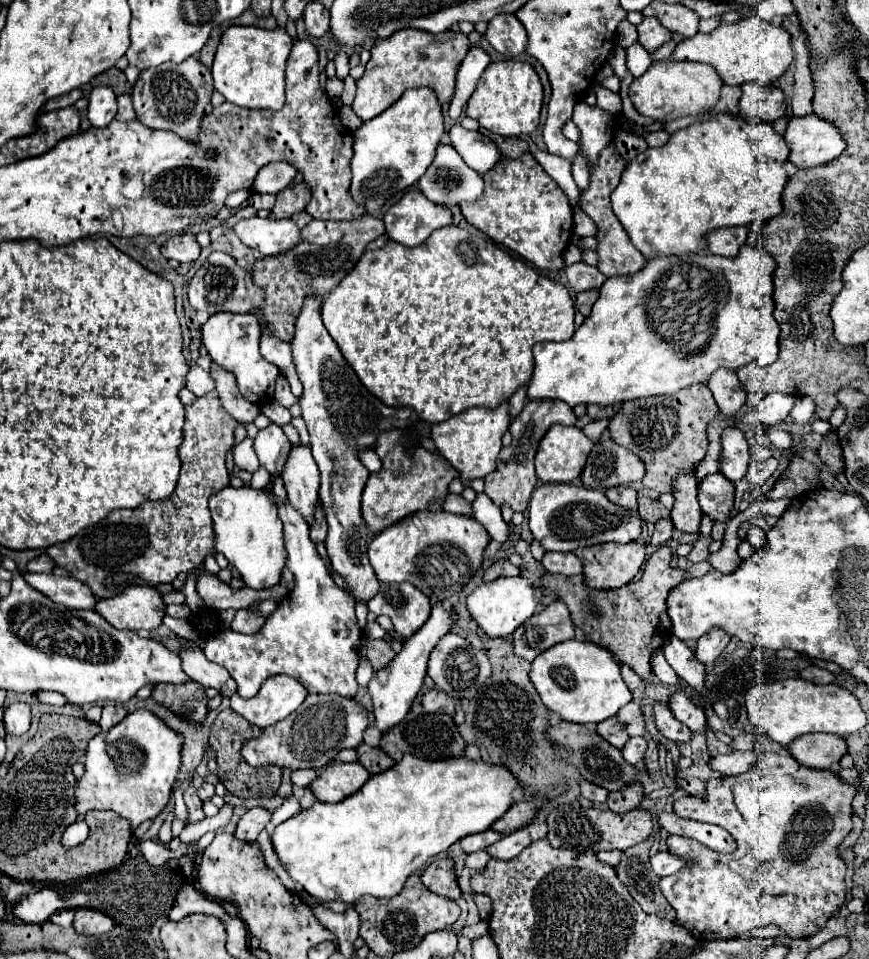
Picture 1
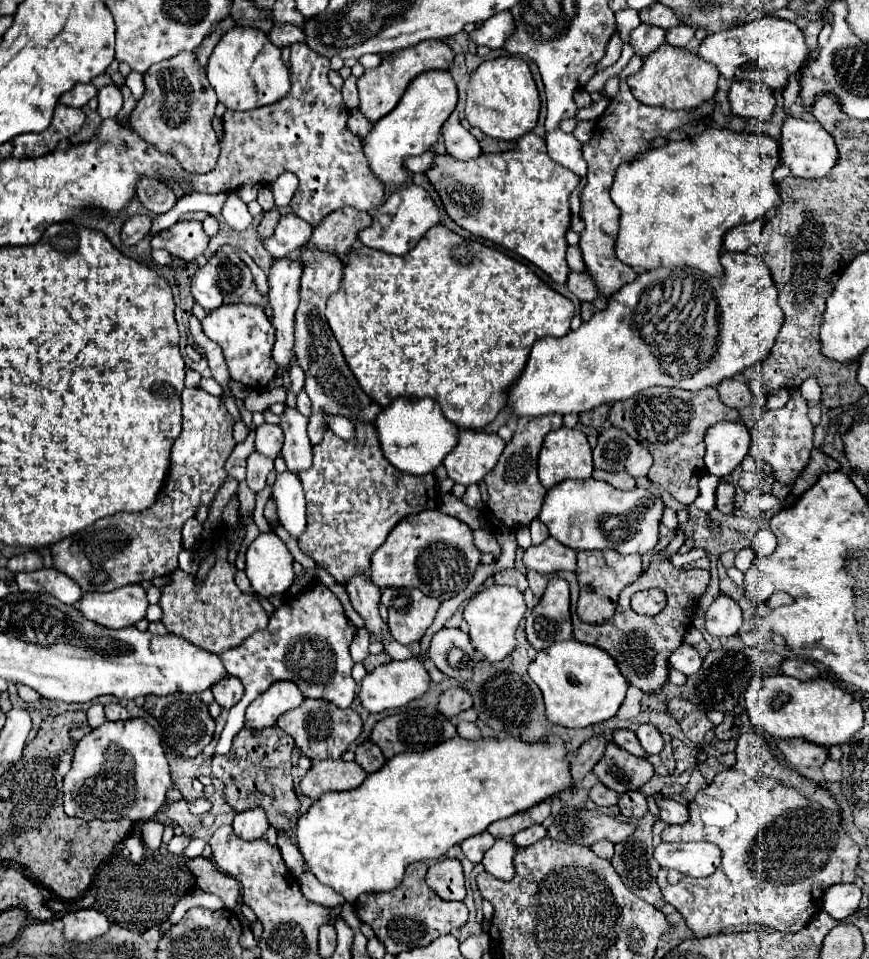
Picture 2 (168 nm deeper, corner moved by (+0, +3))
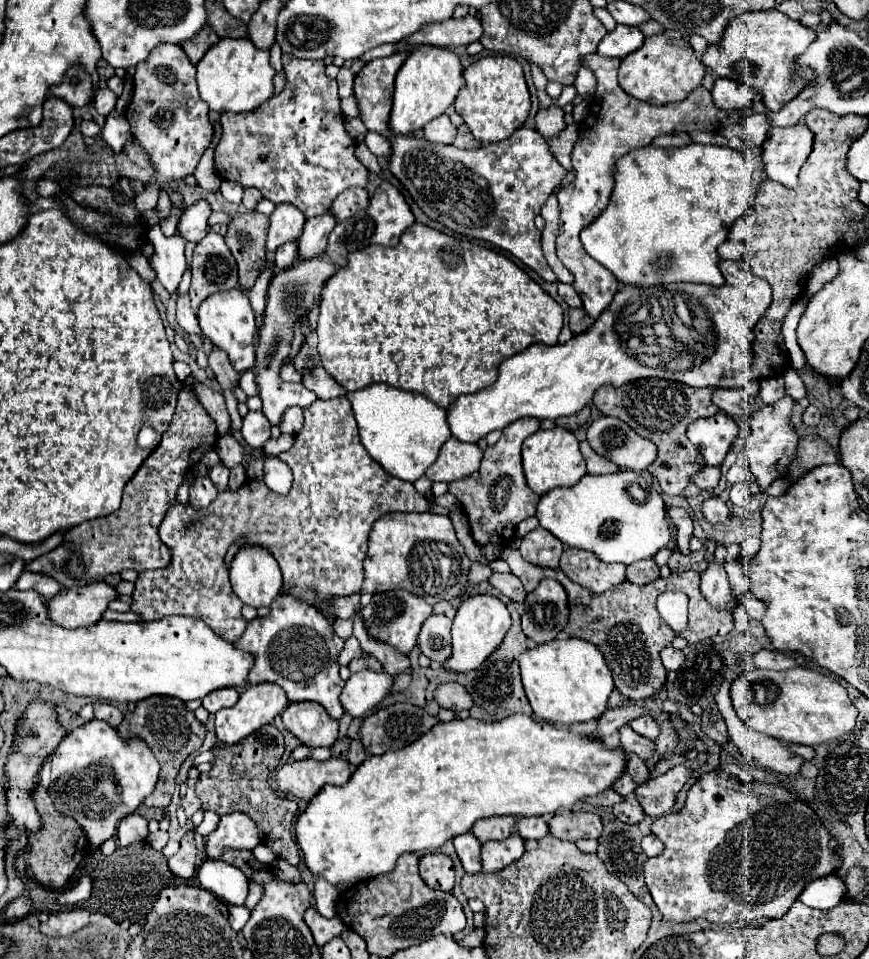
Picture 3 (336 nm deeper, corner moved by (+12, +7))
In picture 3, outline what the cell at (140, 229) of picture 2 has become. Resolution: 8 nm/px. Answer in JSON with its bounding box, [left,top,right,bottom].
[126,44,214,212]

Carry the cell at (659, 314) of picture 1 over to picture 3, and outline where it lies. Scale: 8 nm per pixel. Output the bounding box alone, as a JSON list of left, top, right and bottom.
[446,260,772,444]

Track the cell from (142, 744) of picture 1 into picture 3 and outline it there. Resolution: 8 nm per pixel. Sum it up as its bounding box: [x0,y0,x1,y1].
[48,720,160,846]

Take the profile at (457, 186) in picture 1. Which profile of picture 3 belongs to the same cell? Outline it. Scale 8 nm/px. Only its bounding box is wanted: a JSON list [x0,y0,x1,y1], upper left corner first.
[364,132,390,158]

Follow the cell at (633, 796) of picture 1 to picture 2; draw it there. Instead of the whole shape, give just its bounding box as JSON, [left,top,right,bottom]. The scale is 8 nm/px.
[618,790,648,818]

